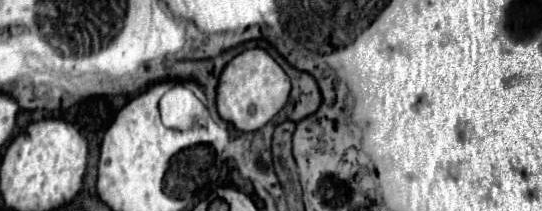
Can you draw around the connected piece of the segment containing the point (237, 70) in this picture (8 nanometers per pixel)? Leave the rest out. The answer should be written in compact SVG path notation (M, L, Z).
M248 49L236 55L222 71L218 85L218 113L238 131L256 131L264 127L288 101L290 79L282 67L264 51Z

